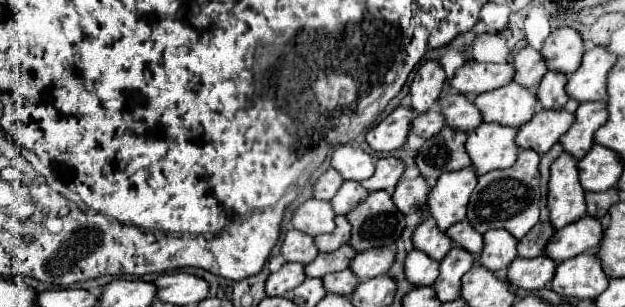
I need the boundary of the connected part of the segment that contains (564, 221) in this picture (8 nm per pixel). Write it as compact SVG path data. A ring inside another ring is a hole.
M563 153L551 167L547 207L557 229L563 229L587 213L585 191L581 191L581 183L577 183L577 159L571 153Z

